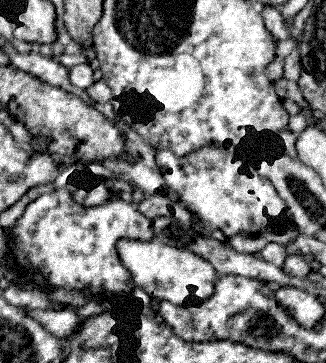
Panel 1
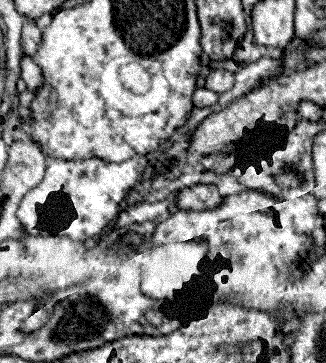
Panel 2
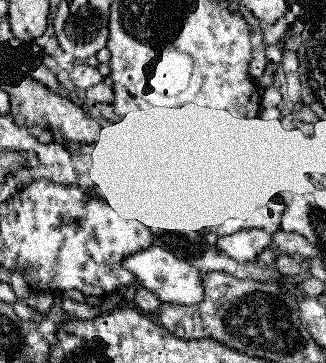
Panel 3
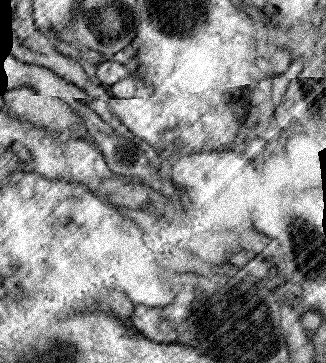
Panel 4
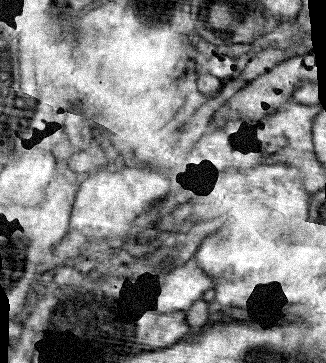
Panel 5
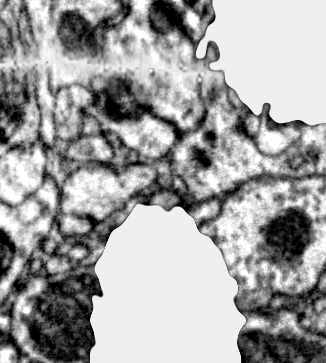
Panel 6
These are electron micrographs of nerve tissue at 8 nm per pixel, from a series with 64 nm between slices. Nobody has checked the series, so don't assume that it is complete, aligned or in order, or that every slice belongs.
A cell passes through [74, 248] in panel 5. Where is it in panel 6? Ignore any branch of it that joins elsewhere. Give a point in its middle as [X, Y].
[70, 225]

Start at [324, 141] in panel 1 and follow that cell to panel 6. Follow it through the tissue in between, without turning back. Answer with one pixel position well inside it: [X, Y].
[12, 178]

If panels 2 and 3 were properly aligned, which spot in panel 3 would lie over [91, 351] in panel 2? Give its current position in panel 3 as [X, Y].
[256, 356]

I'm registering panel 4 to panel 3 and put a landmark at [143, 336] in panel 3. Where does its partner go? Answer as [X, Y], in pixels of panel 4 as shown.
[117, 340]

